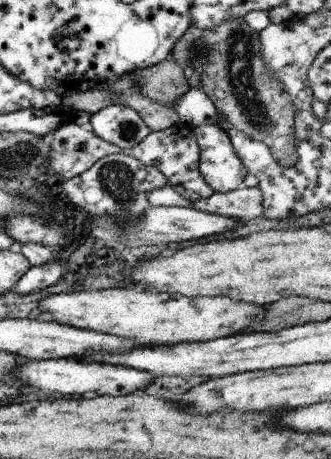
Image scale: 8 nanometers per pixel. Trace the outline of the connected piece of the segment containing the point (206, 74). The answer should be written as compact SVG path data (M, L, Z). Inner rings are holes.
M244 17L229 18L213 28L191 25L174 46L170 58L184 68L203 70L201 90L225 120L251 140L259 140L282 167L295 166L295 106L281 80L261 60L260 33Z

